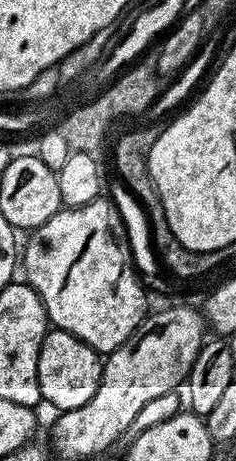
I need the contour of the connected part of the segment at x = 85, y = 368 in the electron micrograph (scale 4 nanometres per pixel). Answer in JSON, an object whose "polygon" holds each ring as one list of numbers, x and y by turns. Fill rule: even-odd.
{"polygon":[[61,330,47,331,44,342,40,346,38,359,38,377,43,401,47,405,50,403,52,407,58,408,59,413,84,406,100,386,102,365,103,361,99,353,72,333]]}

